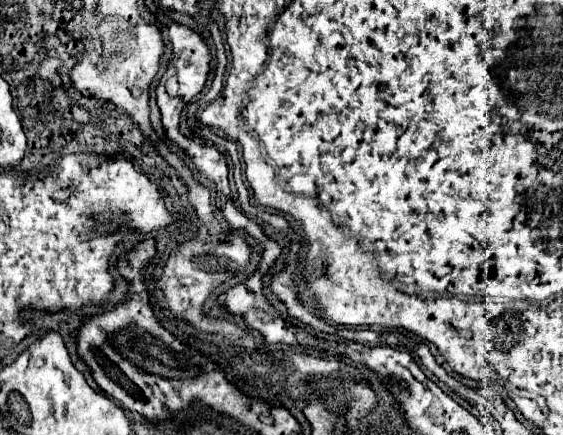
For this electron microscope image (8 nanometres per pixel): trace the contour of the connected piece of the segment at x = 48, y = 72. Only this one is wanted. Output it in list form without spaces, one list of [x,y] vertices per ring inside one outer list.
[[[55,57],[43,59],[39,79],[43,79],[43,81],[53,81],[55,85],[59,85],[59,75],[57,75],[57,67],[59,67],[59,65],[61,65],[61,61],[55,59]]]

